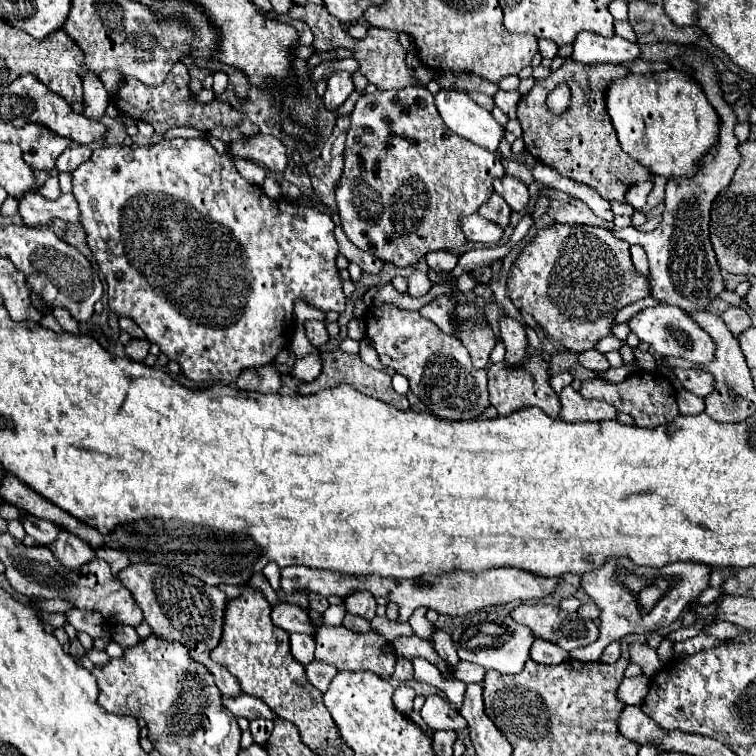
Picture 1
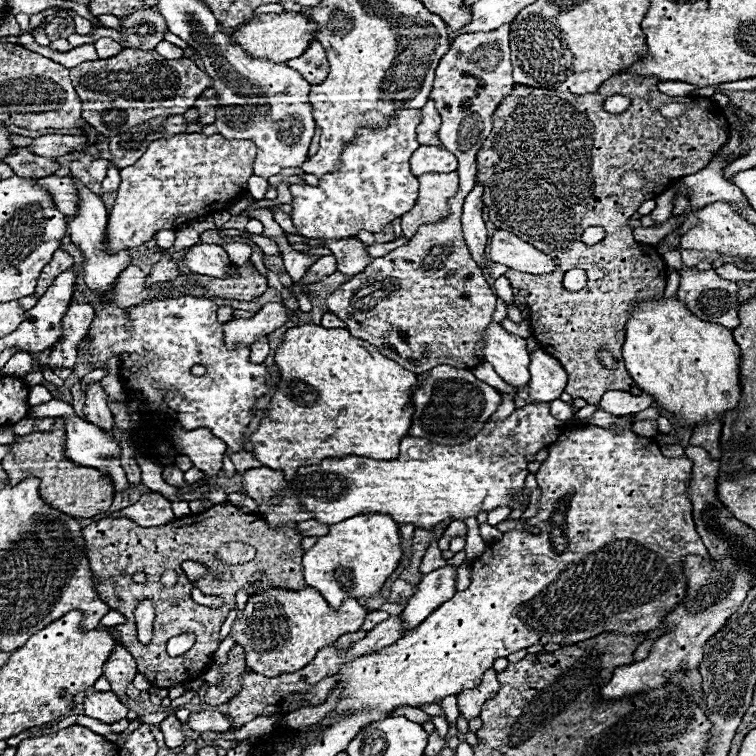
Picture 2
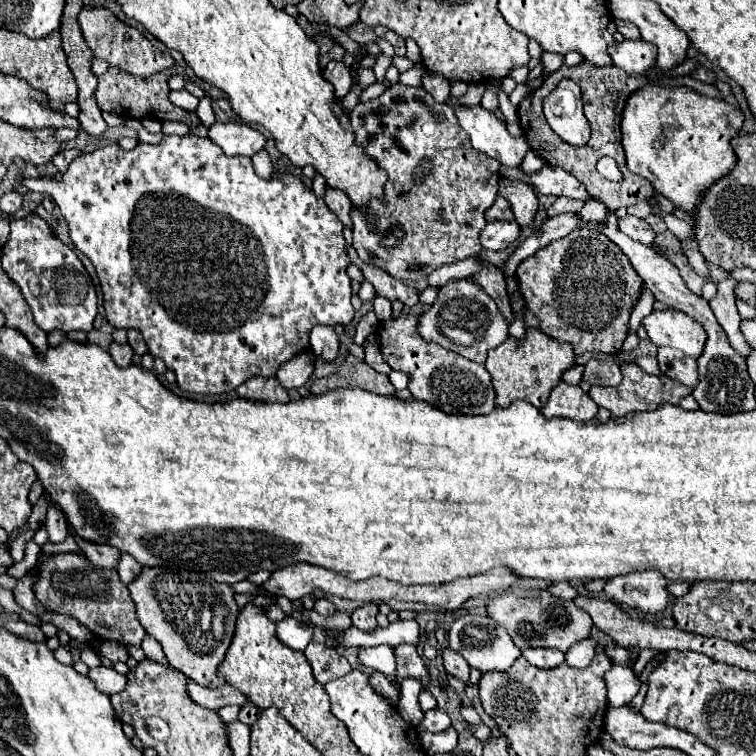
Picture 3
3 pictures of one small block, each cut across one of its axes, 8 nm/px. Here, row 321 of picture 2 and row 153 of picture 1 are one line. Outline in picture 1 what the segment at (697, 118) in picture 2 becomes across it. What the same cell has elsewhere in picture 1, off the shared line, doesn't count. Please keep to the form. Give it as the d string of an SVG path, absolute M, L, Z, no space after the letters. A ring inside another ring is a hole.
M566 60L560 70L552 72L544 80L538 80L518 102L518 122L524 130L522 140L526 144L526 152L530 152L538 162L558 170L562 176L594 188L602 198L618 202L624 202L630 186L648 178L648 168L632 160L620 148L604 106L606 86L614 78L622 78L626 74L628 68L620 64L582 64ZM560 84L568 84L570 88L570 104L564 114L554 114L550 112L546 98Z

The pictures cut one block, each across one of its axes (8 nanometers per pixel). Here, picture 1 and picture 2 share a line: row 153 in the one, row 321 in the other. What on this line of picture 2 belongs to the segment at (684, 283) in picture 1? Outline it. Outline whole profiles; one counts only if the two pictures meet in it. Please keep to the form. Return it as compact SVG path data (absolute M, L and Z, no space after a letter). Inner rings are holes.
M686 270L680 272L680 288L676 292L678 300L686 304L686 308L690 312L694 312L700 320L706 322L714 322L720 326L726 326L730 330L734 330L738 326L738 306L742 302L740 294L738 294L738 284L720 278L714 270L708 272L698 272L698 270Z

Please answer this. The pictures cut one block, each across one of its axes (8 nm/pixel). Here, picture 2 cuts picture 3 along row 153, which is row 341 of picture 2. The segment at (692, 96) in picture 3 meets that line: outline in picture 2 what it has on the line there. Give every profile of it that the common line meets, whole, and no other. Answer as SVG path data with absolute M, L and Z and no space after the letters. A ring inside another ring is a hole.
M676 296L636 302L626 320L626 342L622 348L624 364L636 386L654 396L656 404L674 414L678 426L702 424L706 420L724 418L724 414L738 406L740 400L740 380L738 380L738 358L740 348L732 340L732 332L720 324L698 320Z

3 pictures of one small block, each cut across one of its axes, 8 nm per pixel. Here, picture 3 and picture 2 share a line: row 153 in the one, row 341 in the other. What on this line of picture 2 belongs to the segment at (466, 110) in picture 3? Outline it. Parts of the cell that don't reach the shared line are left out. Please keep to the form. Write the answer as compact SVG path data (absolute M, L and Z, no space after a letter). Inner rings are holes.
M492 322L482 338L484 360L494 366L498 376L512 388L526 386L530 380L530 352L526 340L506 332L498 322Z

